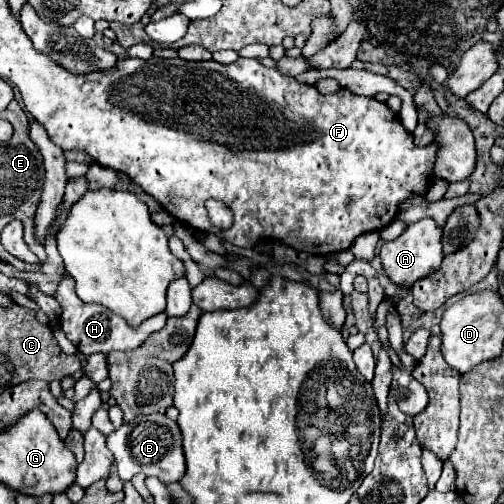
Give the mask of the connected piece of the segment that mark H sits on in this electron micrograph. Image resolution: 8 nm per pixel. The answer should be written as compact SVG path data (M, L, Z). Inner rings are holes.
M65 274L57 286L55 292L55 300L61 306L61 328L67 334L67 338L85 354L95 354L95 352L113 352L113 350L133 350L137 346L141 346L153 332L161 330L167 322L167 314L155 314L149 320L141 322L139 326L129 326L121 316L113 314L113 310L101 306L101 304L87 304L83 302L77 294L75 294L75 282L69 274Z

